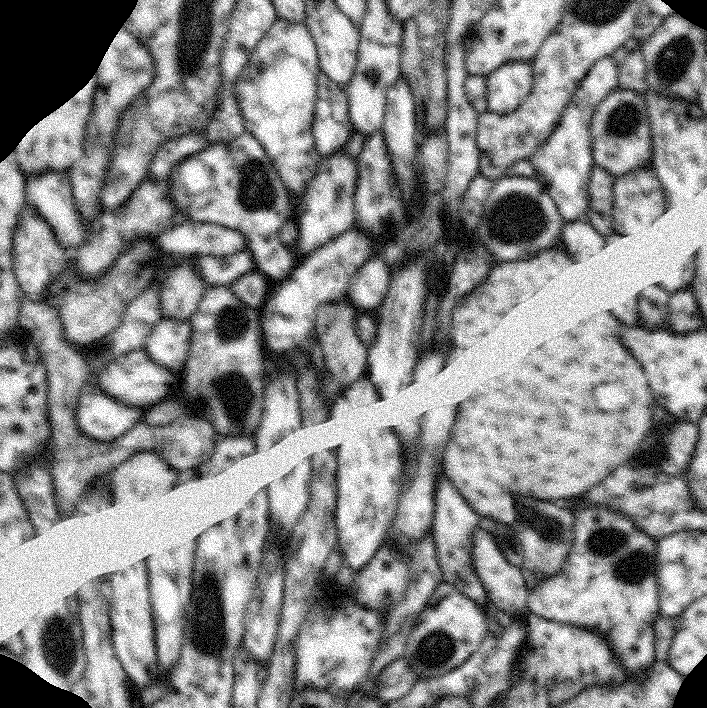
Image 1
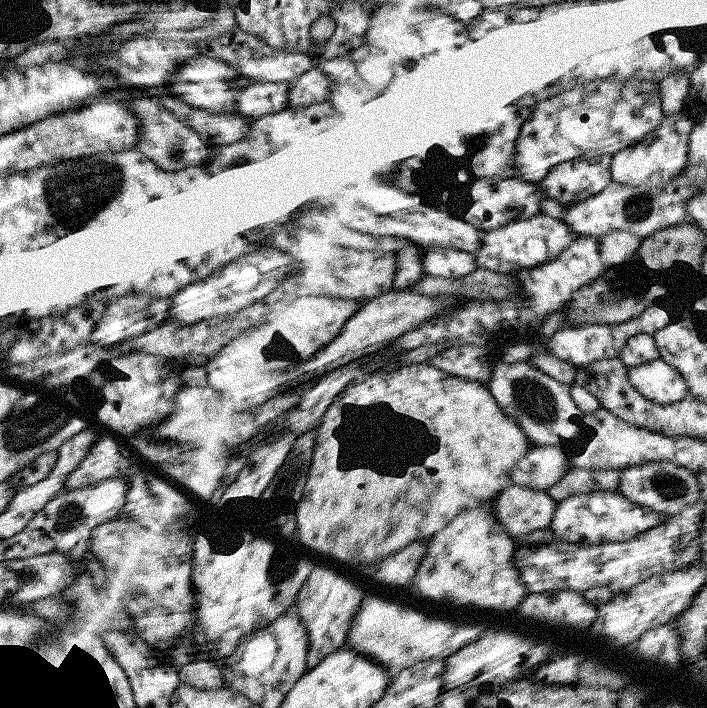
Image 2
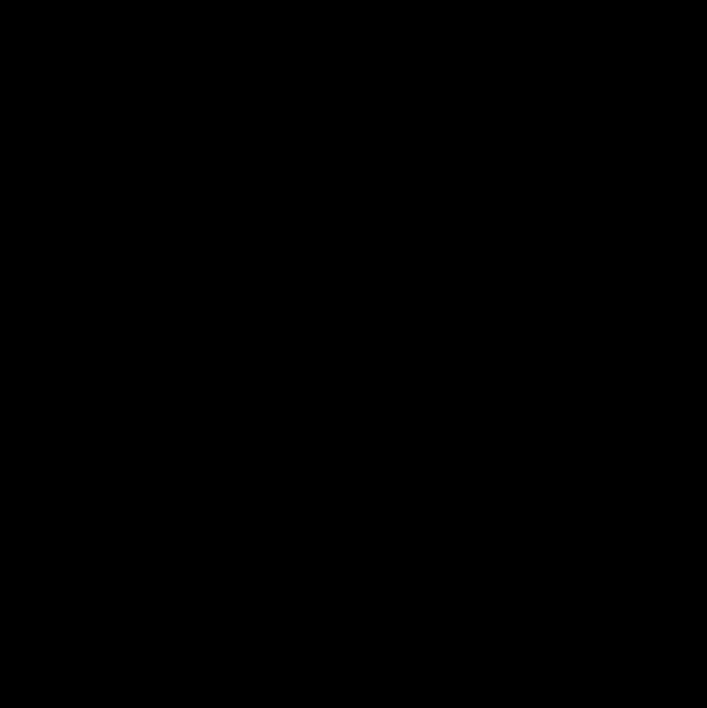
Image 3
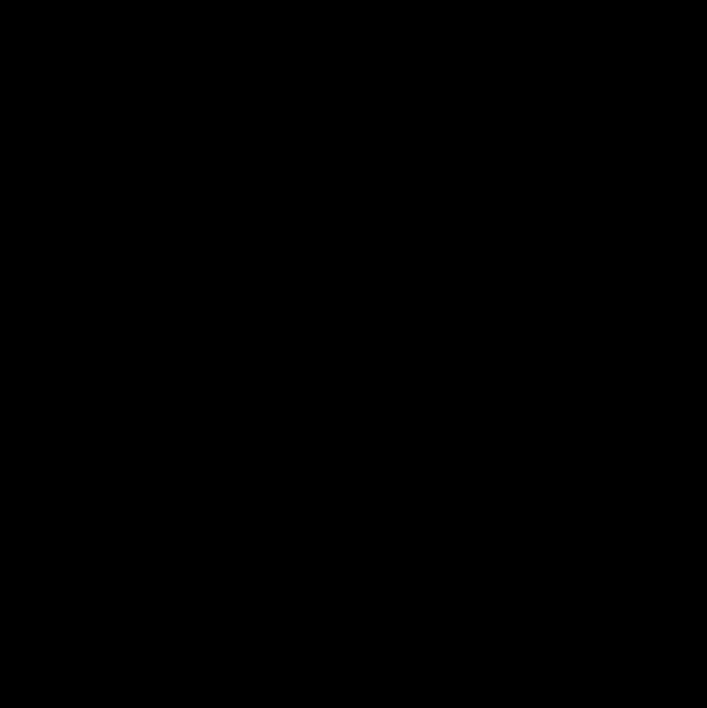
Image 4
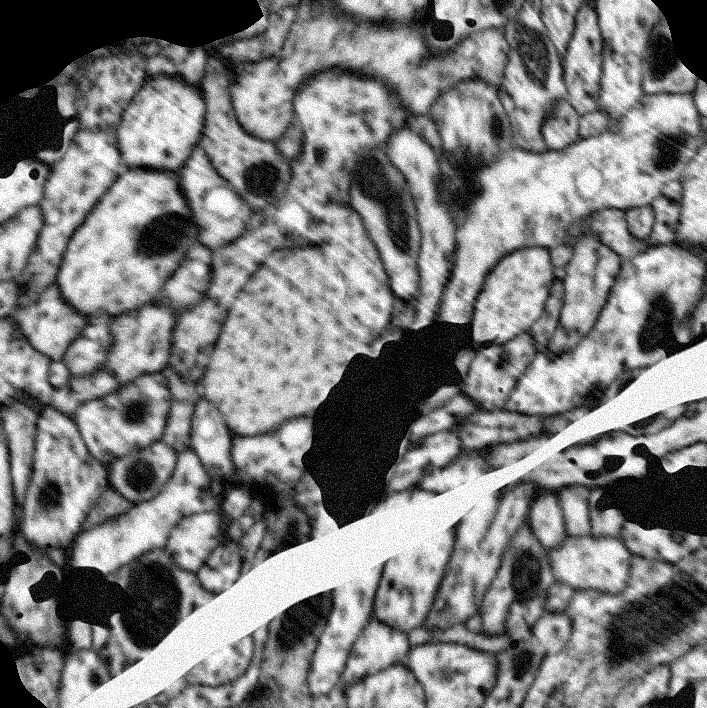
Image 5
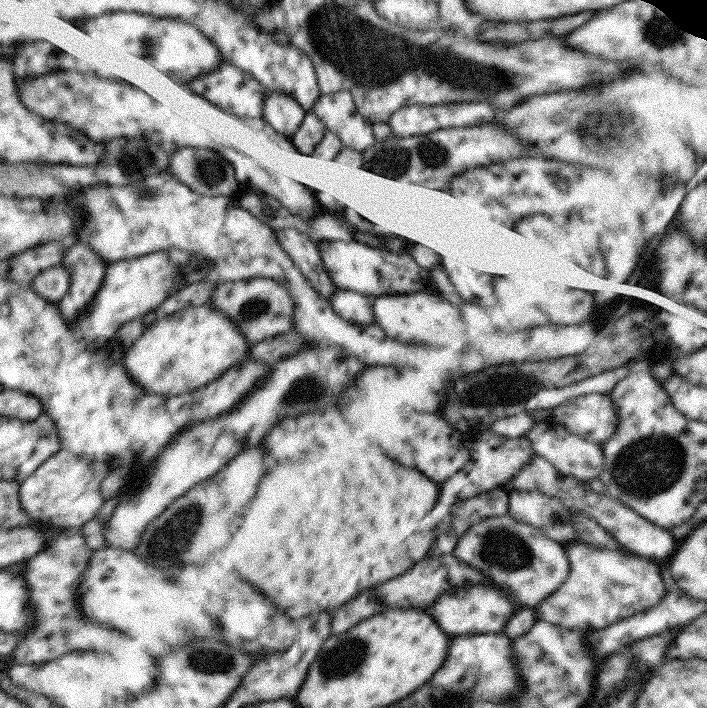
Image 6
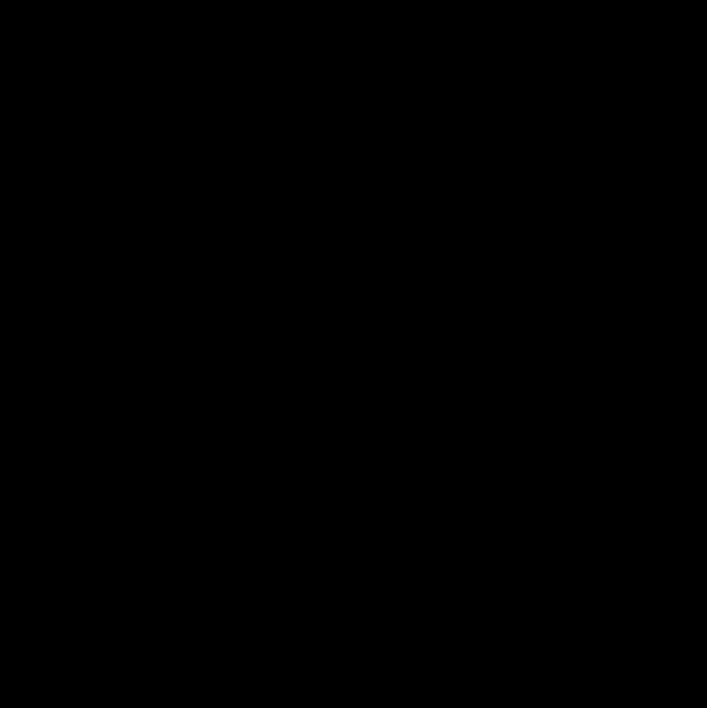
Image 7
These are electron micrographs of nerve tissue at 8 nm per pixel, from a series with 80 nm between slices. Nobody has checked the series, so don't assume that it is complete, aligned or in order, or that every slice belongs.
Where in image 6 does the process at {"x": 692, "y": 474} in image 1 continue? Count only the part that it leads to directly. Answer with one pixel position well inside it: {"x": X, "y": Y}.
{"x": 386, "y": 658}

